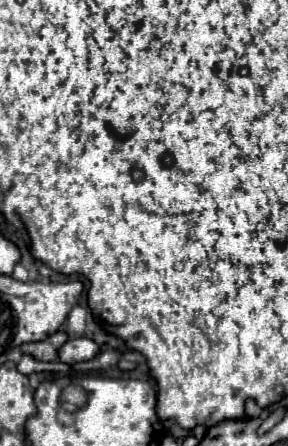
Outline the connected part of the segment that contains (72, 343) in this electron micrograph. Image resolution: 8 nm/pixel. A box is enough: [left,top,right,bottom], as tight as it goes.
[58,336,98,364]

